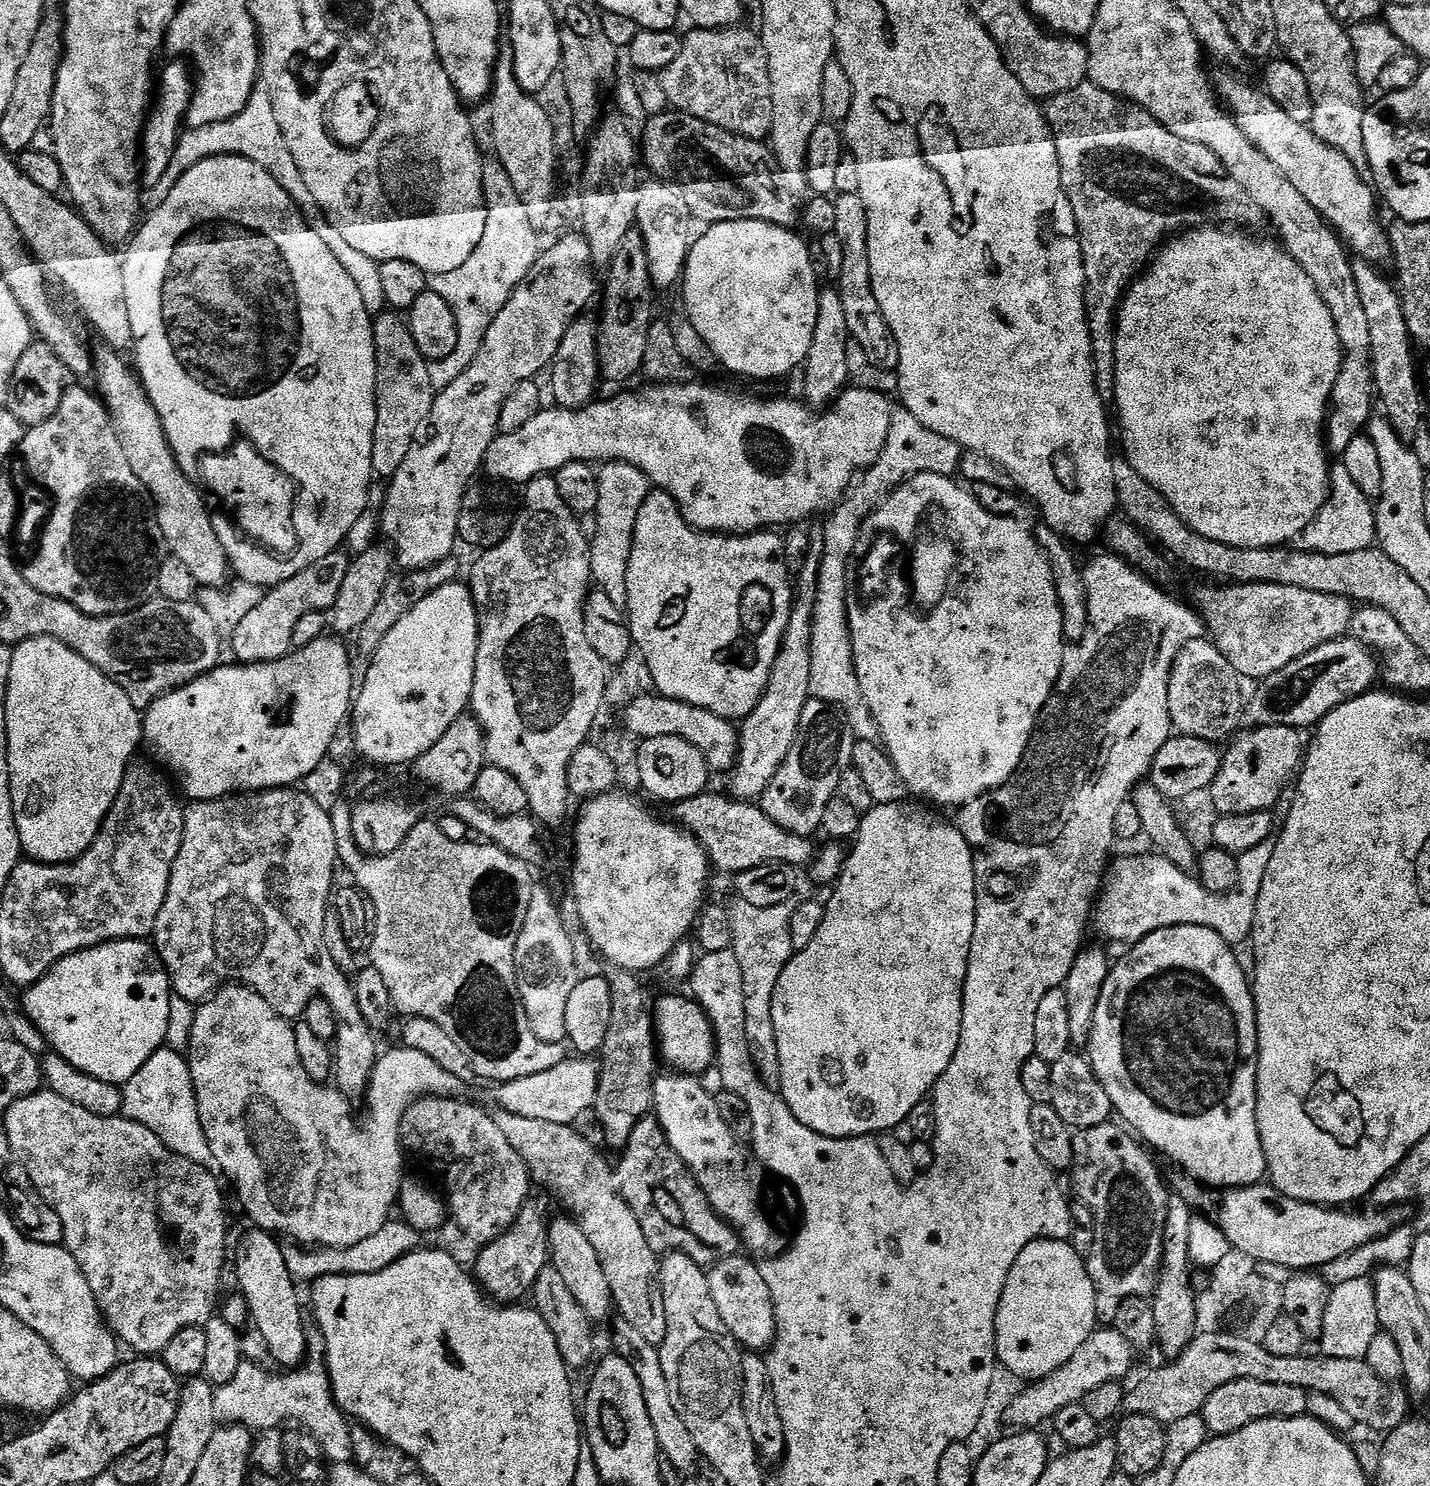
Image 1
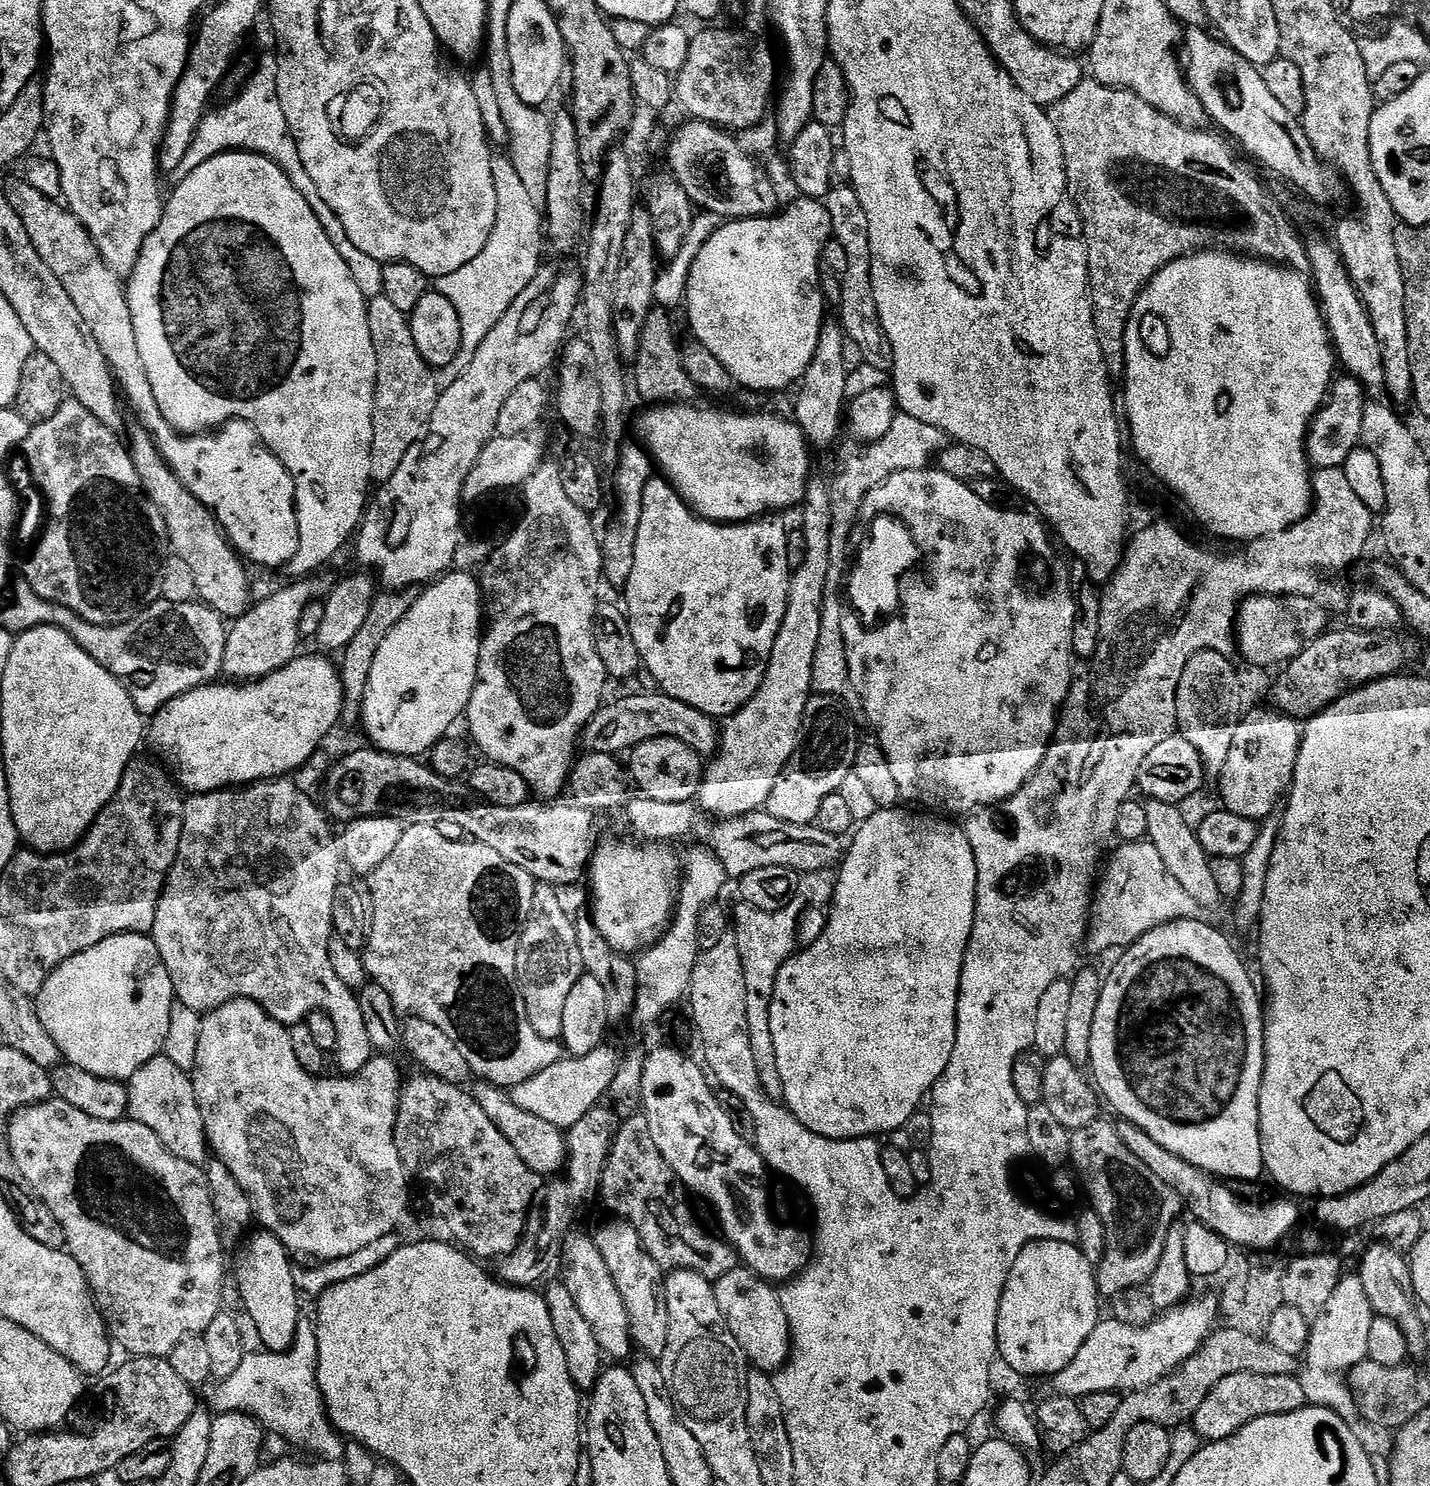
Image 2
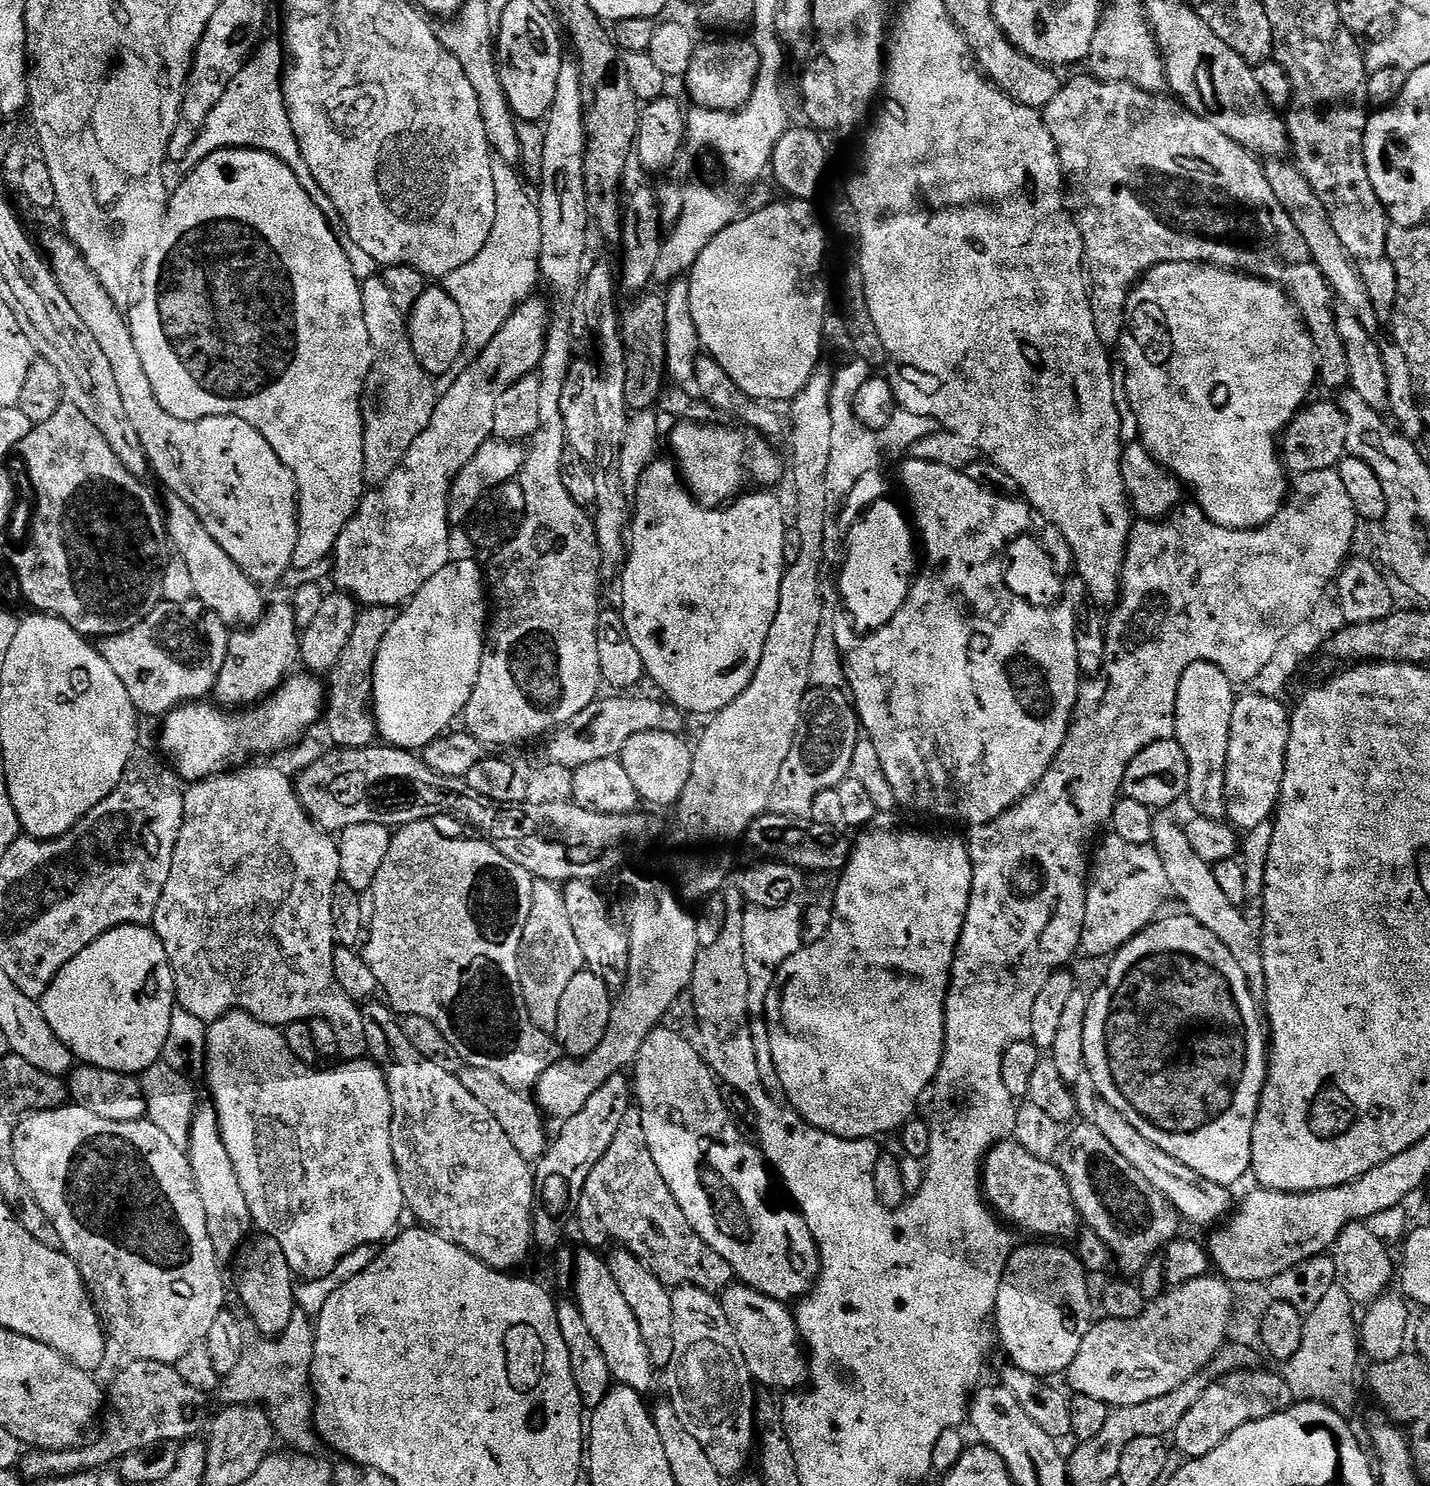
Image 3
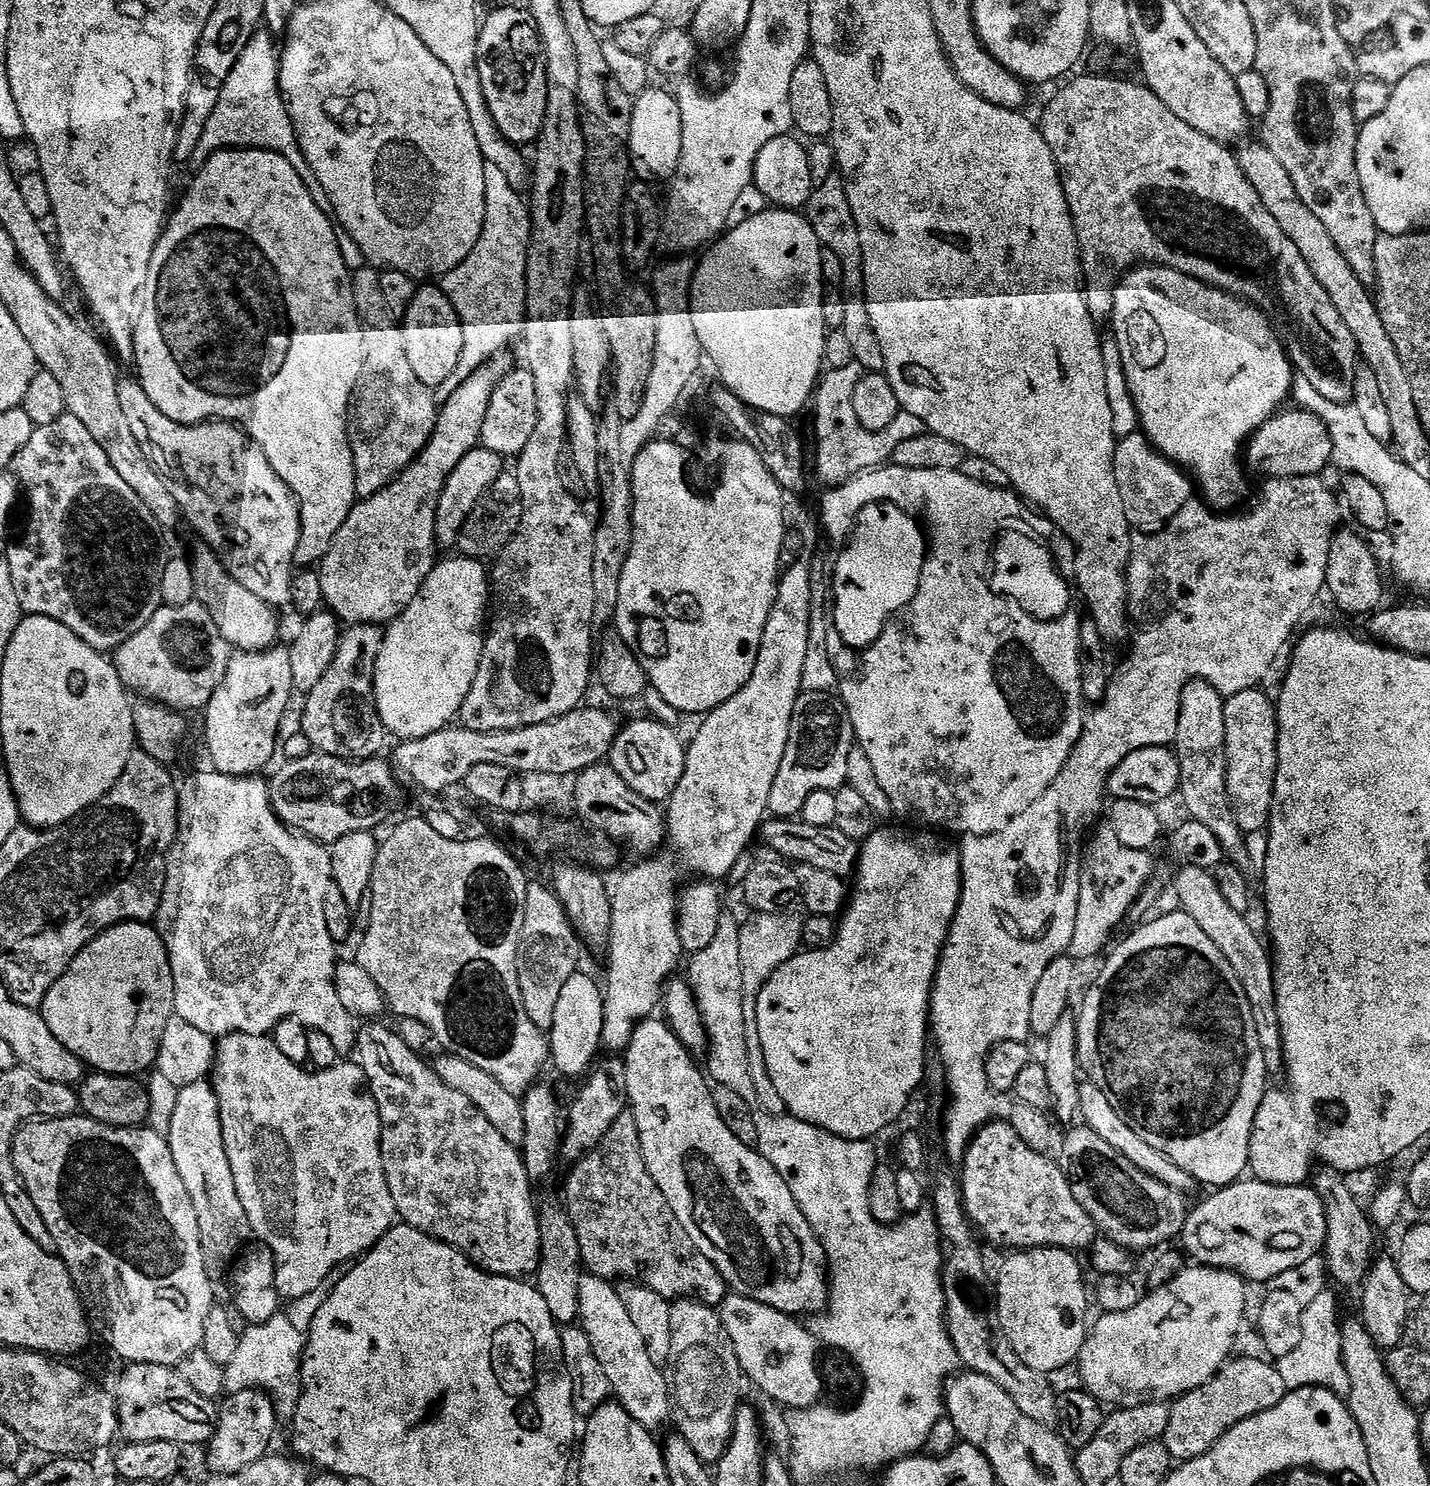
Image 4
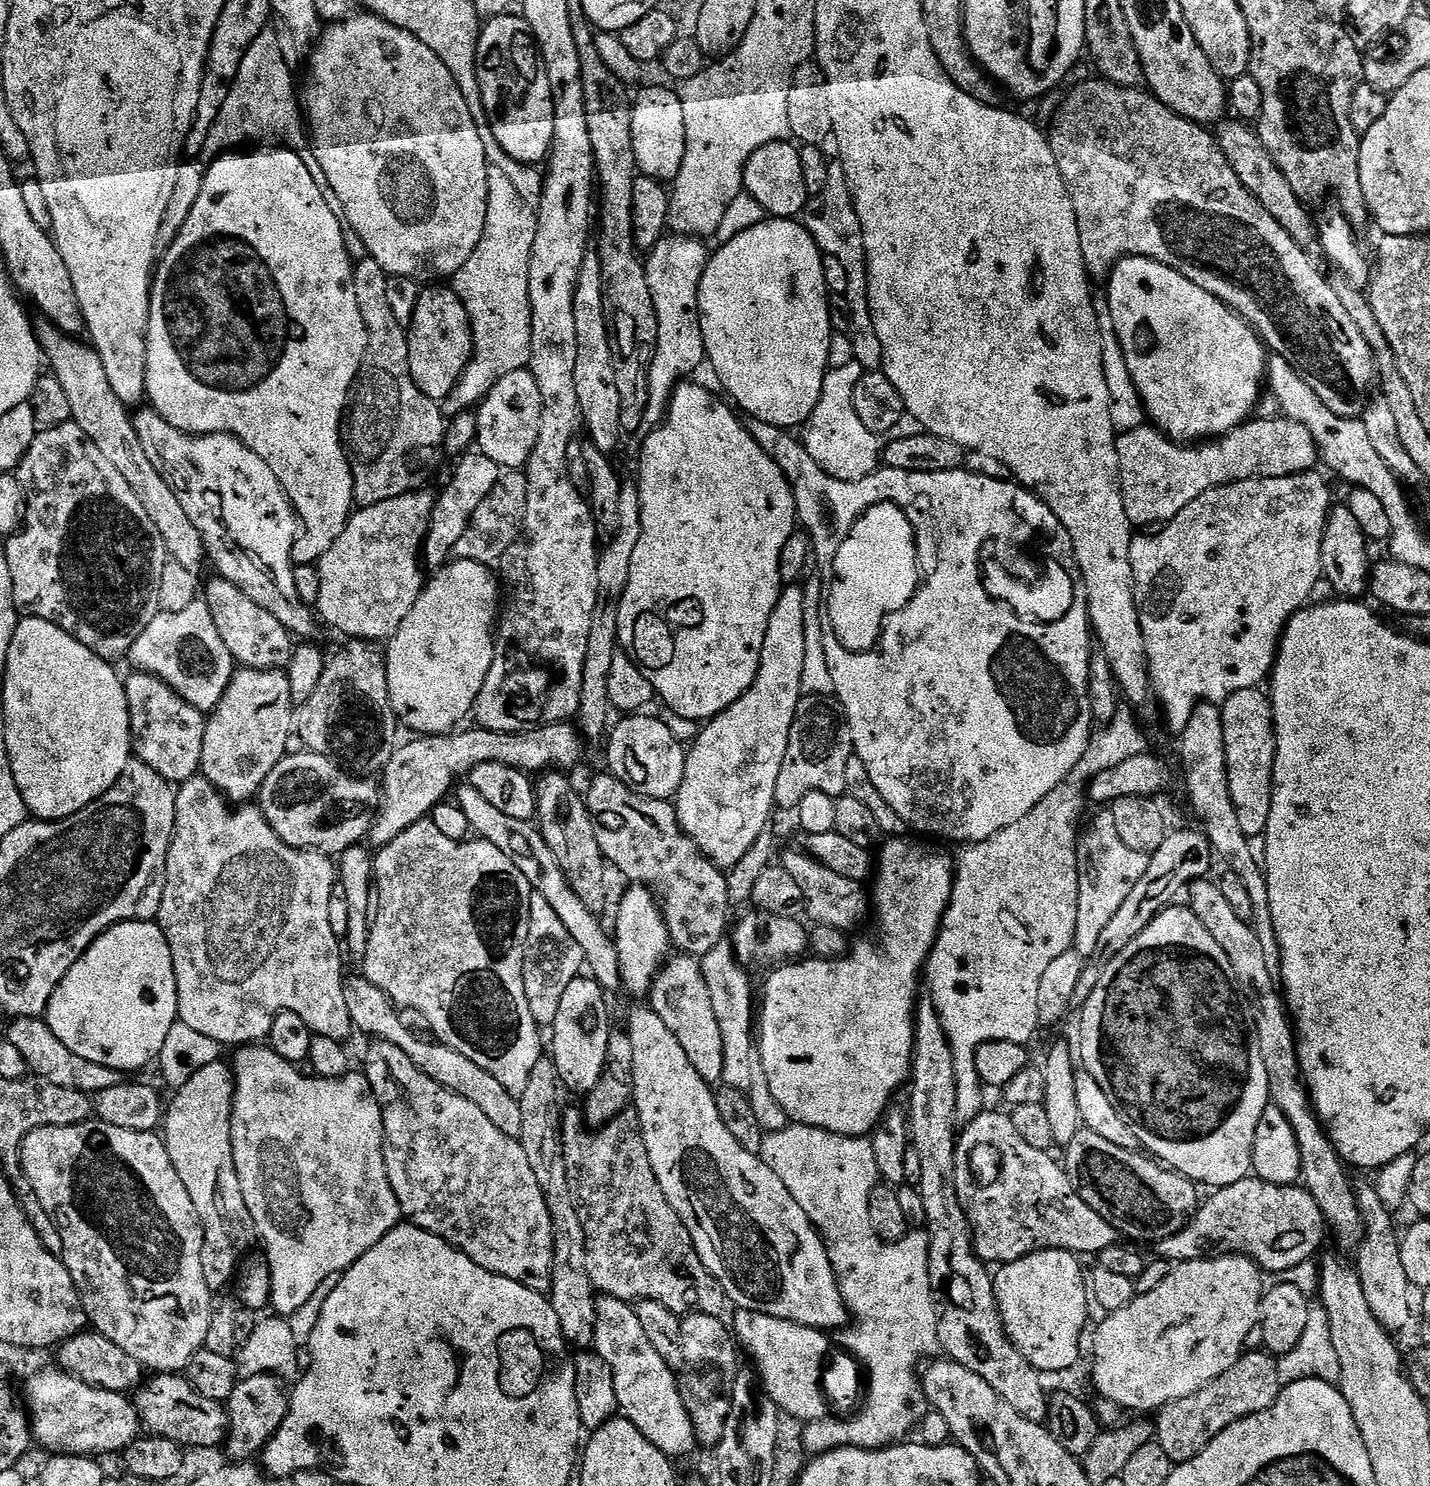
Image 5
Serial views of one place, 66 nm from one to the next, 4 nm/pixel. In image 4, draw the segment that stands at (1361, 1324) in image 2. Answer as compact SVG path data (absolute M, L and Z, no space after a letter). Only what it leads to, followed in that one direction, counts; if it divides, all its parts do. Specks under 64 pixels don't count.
M1325 1290L1314 1298L1314 1302L1304 1305L1302 1314L1302 1338L1290 1354L1279 1357L1278 1367L1285 1389L1329 1388L1331 1392L1344 1394L1348 1391L1348 1375L1344 1369L1344 1359L1340 1349L1340 1329L1342 1316L1336 1313L1336 1300L1331 1291Z

